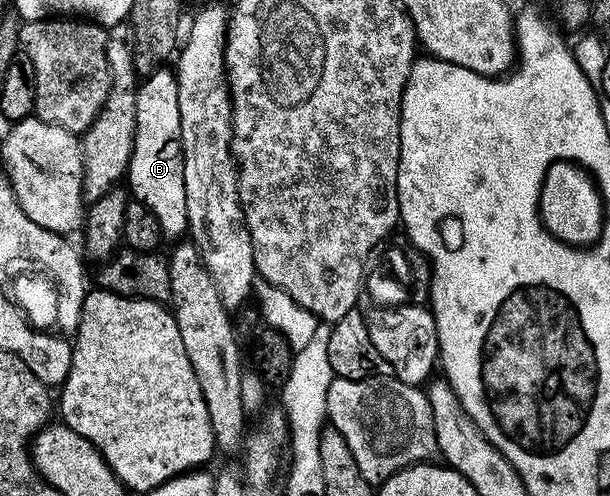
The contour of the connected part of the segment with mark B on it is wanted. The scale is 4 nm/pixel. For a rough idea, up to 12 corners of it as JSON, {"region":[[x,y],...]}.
{"region":[[139,81],[127,187],[161,237],[188,231],[178,82]]}

